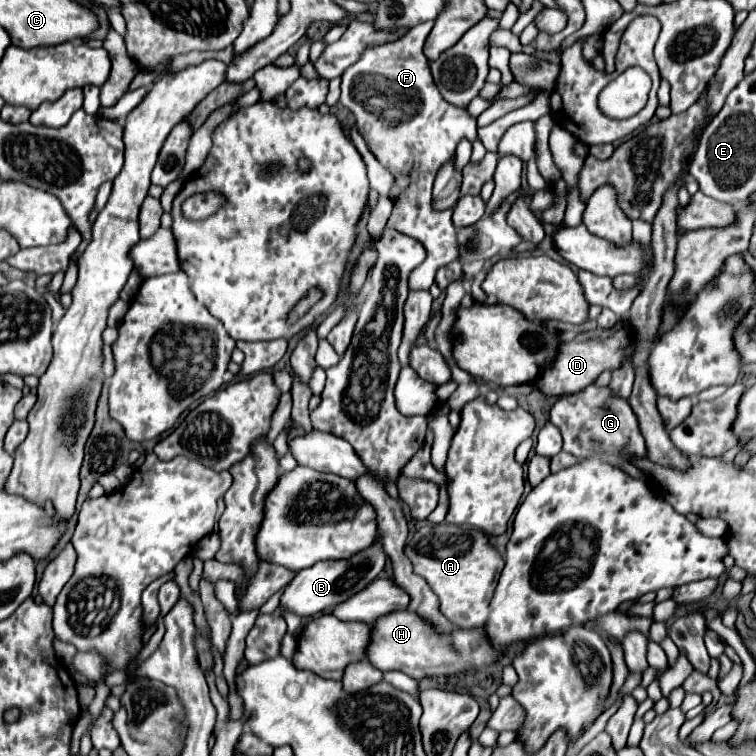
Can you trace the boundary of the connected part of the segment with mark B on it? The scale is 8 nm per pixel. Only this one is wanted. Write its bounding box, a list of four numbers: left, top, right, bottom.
[281,538,385,616]

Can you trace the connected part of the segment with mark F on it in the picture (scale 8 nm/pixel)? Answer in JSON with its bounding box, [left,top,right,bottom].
[341,22,477,288]

